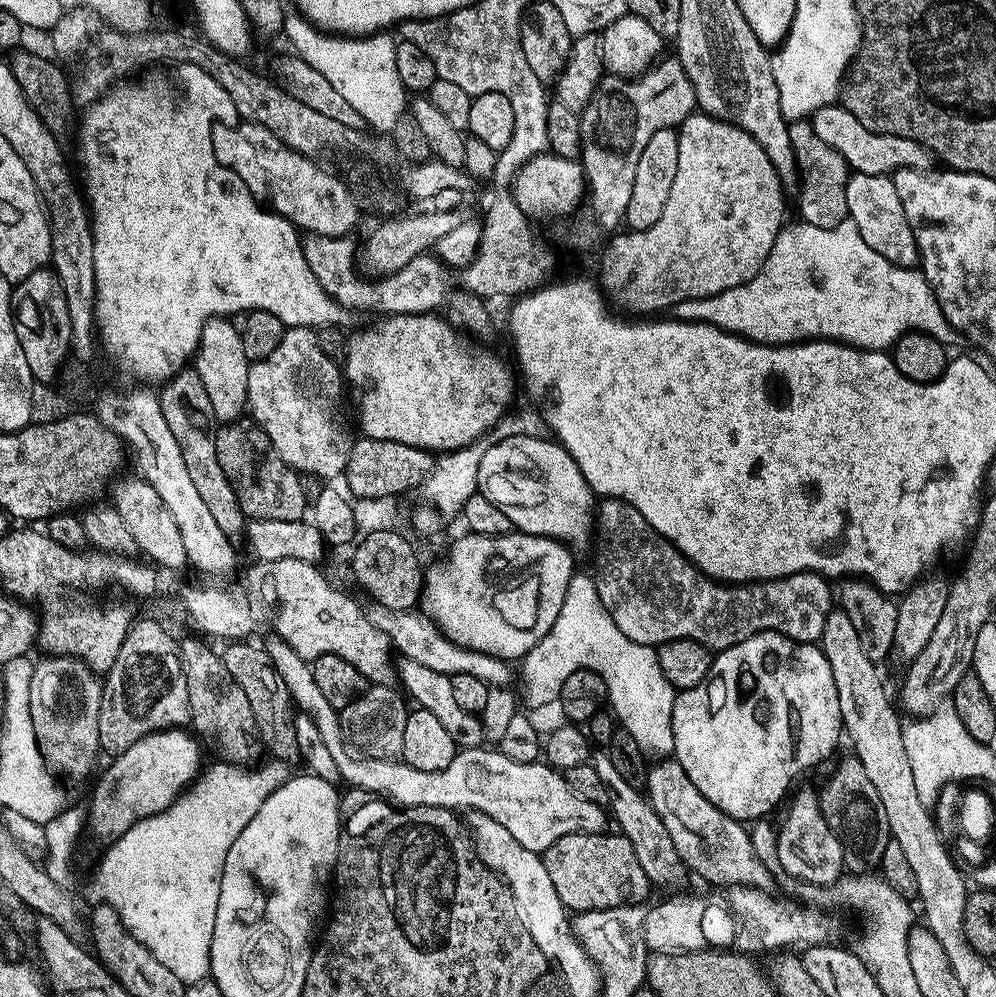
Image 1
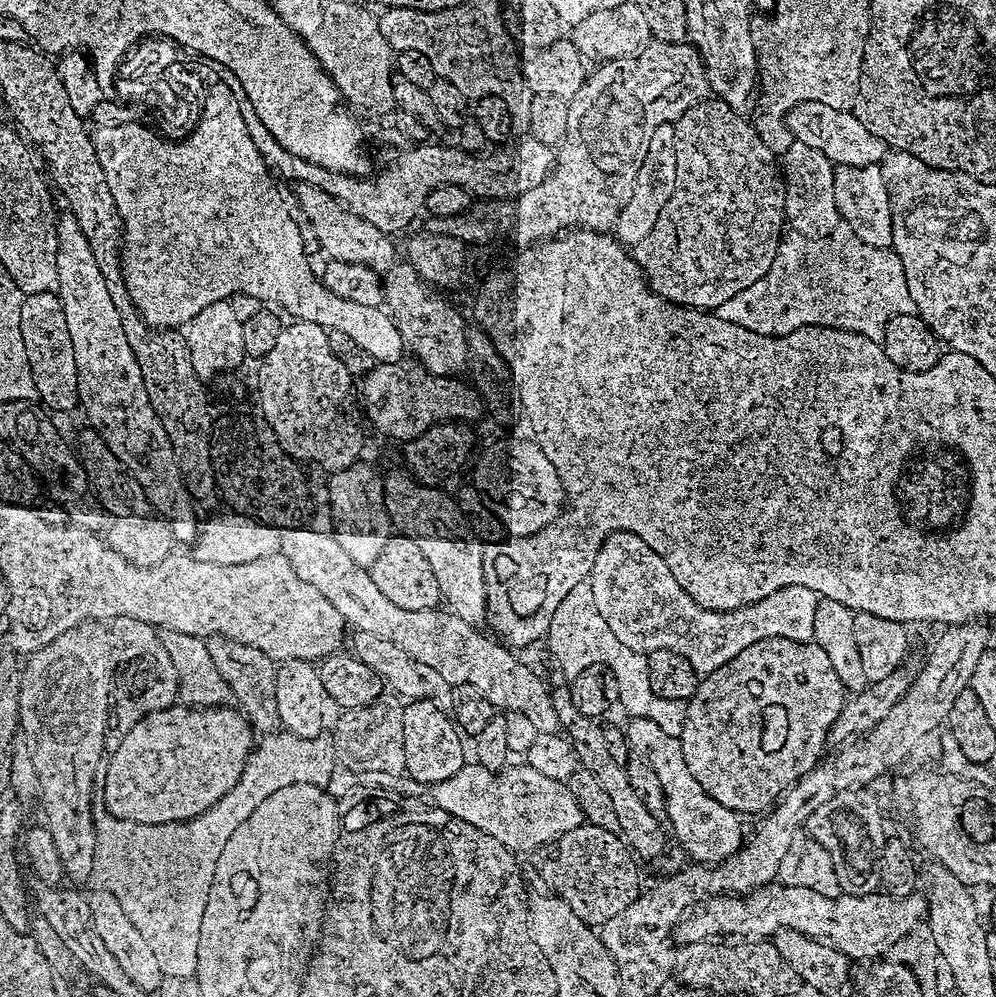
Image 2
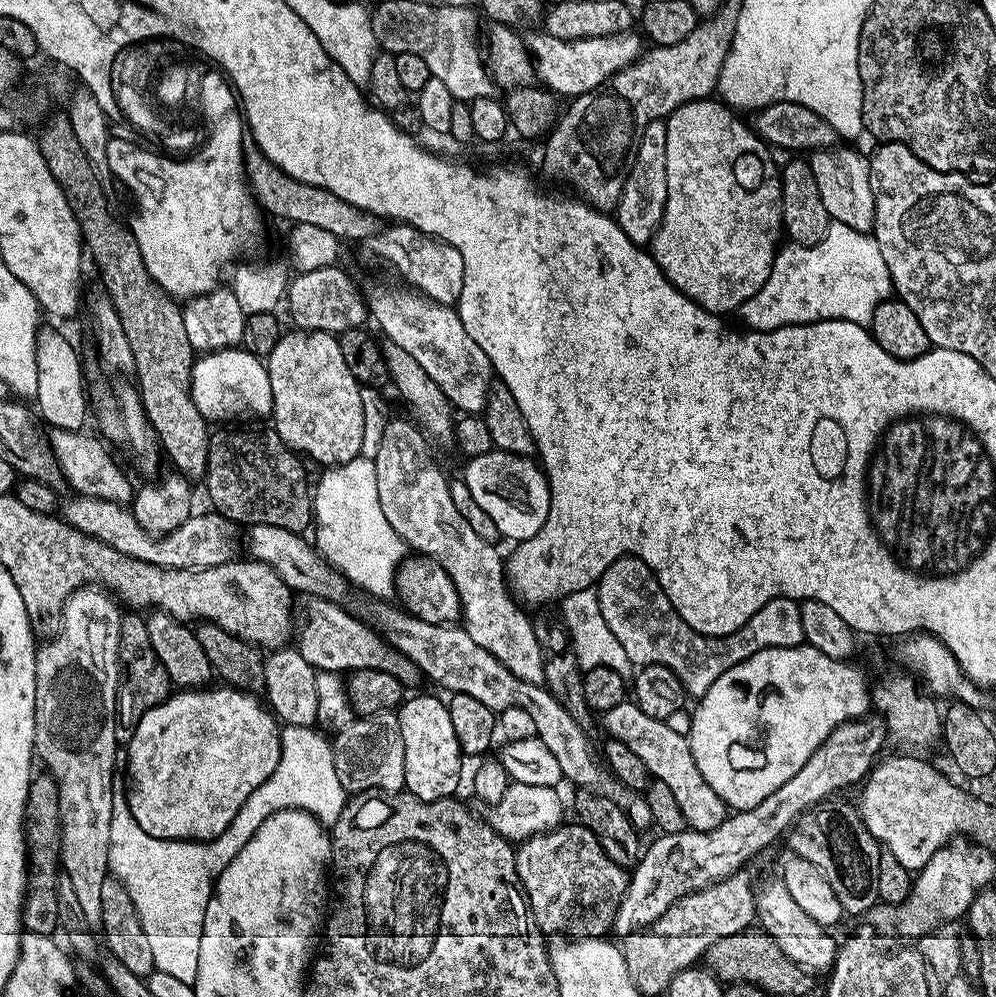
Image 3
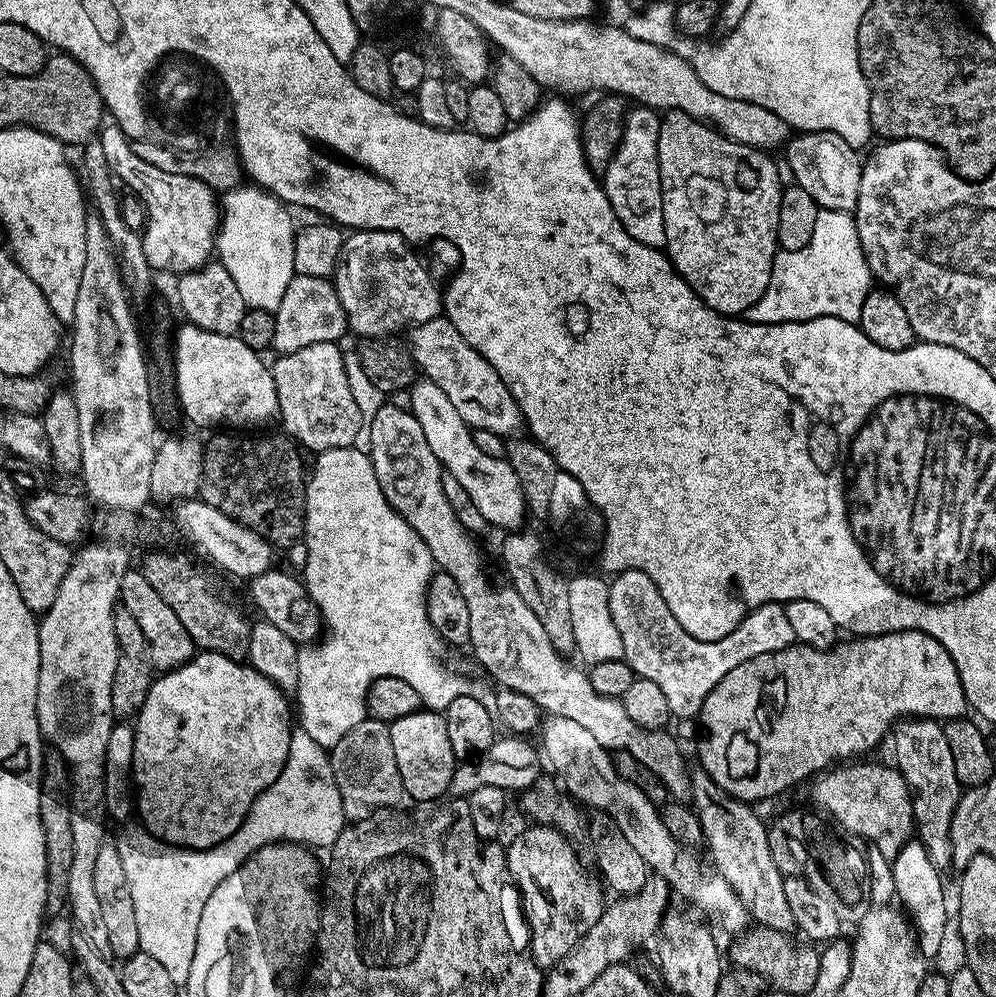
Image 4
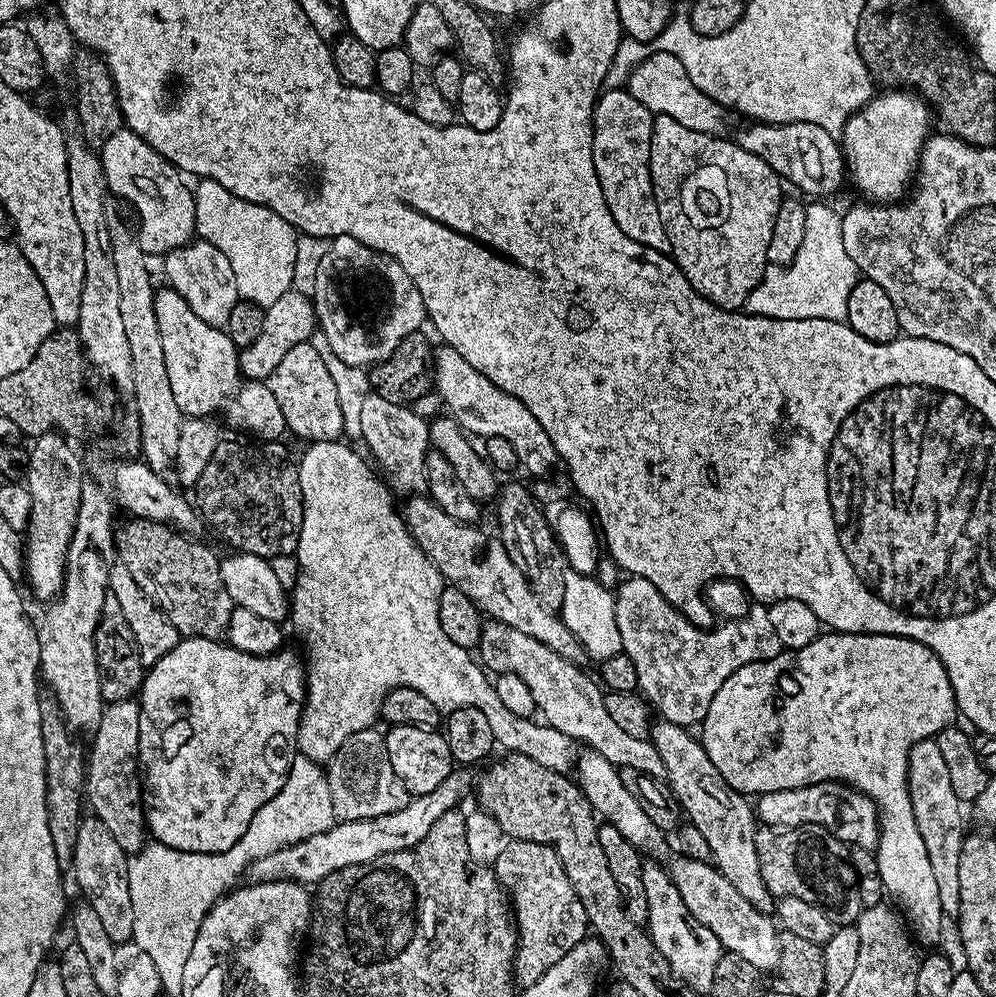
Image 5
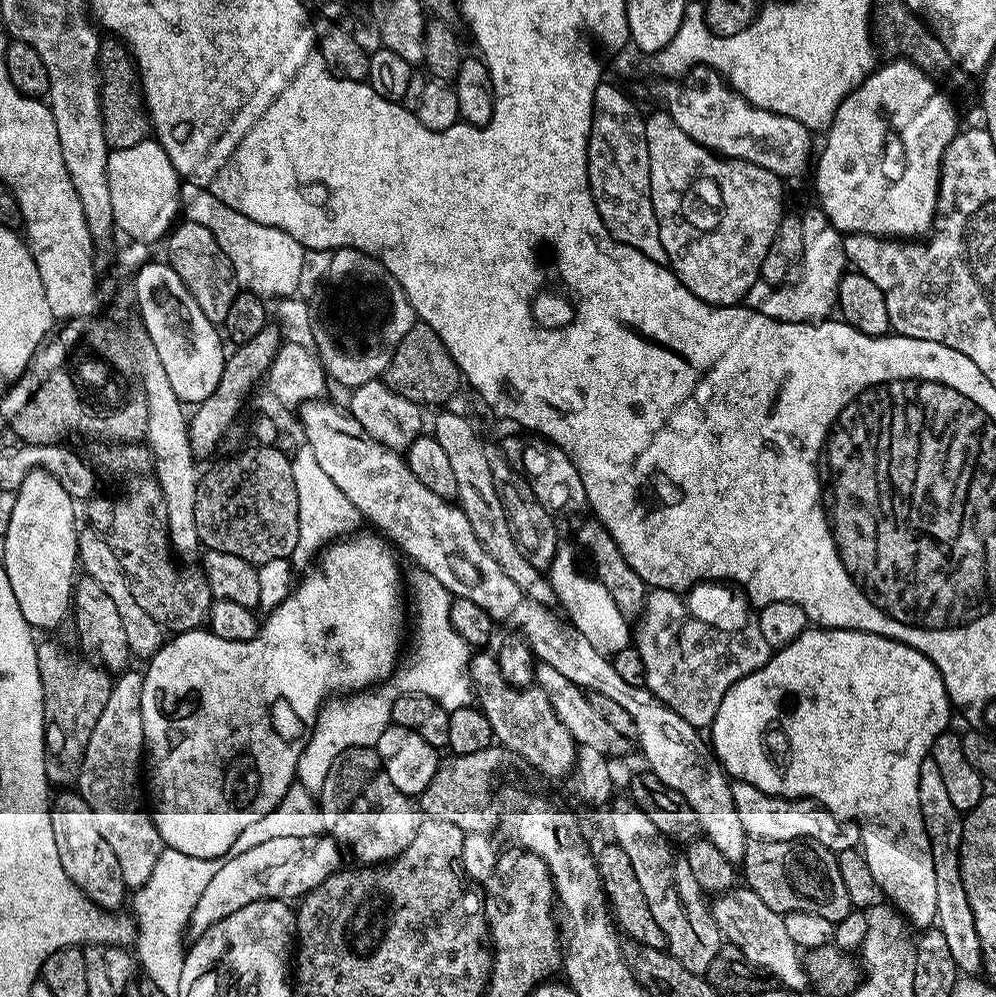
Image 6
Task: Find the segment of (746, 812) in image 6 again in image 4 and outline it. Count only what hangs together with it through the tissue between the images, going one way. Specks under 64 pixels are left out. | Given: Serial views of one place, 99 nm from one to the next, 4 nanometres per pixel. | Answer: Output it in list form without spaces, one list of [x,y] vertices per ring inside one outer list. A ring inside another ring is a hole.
[[[860,762],[837,767],[832,770],[837,772],[829,771],[815,781],[817,784],[812,790],[812,796],[817,804],[815,807],[827,813],[845,833],[861,841],[880,842],[883,836],[888,836],[886,852],[889,857],[895,858],[909,843],[914,832],[912,794],[908,791],[908,783],[895,766],[888,765],[887,768],[884,764],[856,763]],[[848,766],[849,768],[844,768]]]

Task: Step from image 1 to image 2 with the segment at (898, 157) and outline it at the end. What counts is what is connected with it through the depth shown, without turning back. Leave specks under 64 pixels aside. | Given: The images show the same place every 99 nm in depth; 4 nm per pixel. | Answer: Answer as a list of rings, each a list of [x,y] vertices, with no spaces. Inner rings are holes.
[[[802,102],[788,112],[788,134],[792,140],[806,142],[806,146],[814,146],[814,150],[822,150],[833,165],[845,164],[852,167],[864,167],[871,164],[879,165],[888,155],[890,149],[851,112],[834,110],[834,106],[826,106],[822,102]]]

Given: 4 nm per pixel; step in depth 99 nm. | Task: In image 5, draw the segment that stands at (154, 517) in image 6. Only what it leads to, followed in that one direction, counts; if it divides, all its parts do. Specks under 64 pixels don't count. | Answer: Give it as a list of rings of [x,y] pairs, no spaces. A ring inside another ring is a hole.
[[[129,519],[124,529],[119,529],[119,563],[130,570],[134,582],[163,610],[166,618],[181,634],[181,637],[201,636],[207,640],[220,640],[228,631],[230,614],[234,607],[230,594],[222,582],[221,557],[191,535],[177,532],[170,524],[153,520]]]

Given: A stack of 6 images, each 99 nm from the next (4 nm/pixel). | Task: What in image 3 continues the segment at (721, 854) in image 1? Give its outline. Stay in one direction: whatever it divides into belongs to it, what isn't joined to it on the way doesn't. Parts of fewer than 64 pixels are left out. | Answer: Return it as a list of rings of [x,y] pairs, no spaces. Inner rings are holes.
[[[635,702],[614,706],[609,712],[603,713],[602,720],[609,737],[626,742],[626,746],[630,746],[630,750],[634,750],[634,754],[642,758],[649,777],[670,786],[671,793],[674,794],[691,831],[709,832],[726,818],[724,800],[718,798],[718,794],[710,790],[710,782],[702,778],[702,770],[698,770],[694,762],[687,735],[681,729],[679,732],[678,729],[671,728],[673,725],[667,720],[650,718],[650,714],[643,712]]]

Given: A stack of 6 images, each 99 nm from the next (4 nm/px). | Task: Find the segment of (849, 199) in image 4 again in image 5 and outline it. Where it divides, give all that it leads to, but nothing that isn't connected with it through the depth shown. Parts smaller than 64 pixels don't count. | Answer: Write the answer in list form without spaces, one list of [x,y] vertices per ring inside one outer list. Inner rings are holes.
[[[756,122],[735,135],[744,150],[762,158],[777,176],[787,178],[810,198],[830,198],[842,186],[846,176],[846,161],[837,137],[816,123],[765,124]]]

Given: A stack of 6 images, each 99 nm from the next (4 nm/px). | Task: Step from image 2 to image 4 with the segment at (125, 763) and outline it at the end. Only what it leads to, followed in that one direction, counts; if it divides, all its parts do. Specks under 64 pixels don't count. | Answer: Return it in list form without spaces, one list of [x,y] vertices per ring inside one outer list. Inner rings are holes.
[[[197,651],[192,659],[181,668],[157,675],[146,694],[146,702],[134,717],[134,758],[132,759],[132,778],[134,781],[134,804],[140,808],[139,819],[143,827],[165,844],[176,848],[212,848],[221,844],[230,834],[242,826],[248,817],[256,797],[263,796],[268,787],[282,774],[286,758],[290,754],[290,738],[294,727],[294,712],[288,709],[289,697],[270,678],[266,678],[257,668],[239,660],[231,660],[217,652]]]

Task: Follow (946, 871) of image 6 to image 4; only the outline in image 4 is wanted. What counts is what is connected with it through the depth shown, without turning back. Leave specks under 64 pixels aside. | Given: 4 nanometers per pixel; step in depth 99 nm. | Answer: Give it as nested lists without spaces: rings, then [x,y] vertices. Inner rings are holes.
[[[904,718],[895,725],[891,740],[892,752],[896,755],[894,766],[904,775],[912,794],[915,835],[935,868],[947,869],[952,862],[950,826],[962,795],[962,785],[954,770],[954,754],[950,754],[950,742],[946,742],[944,724],[927,718]]]

